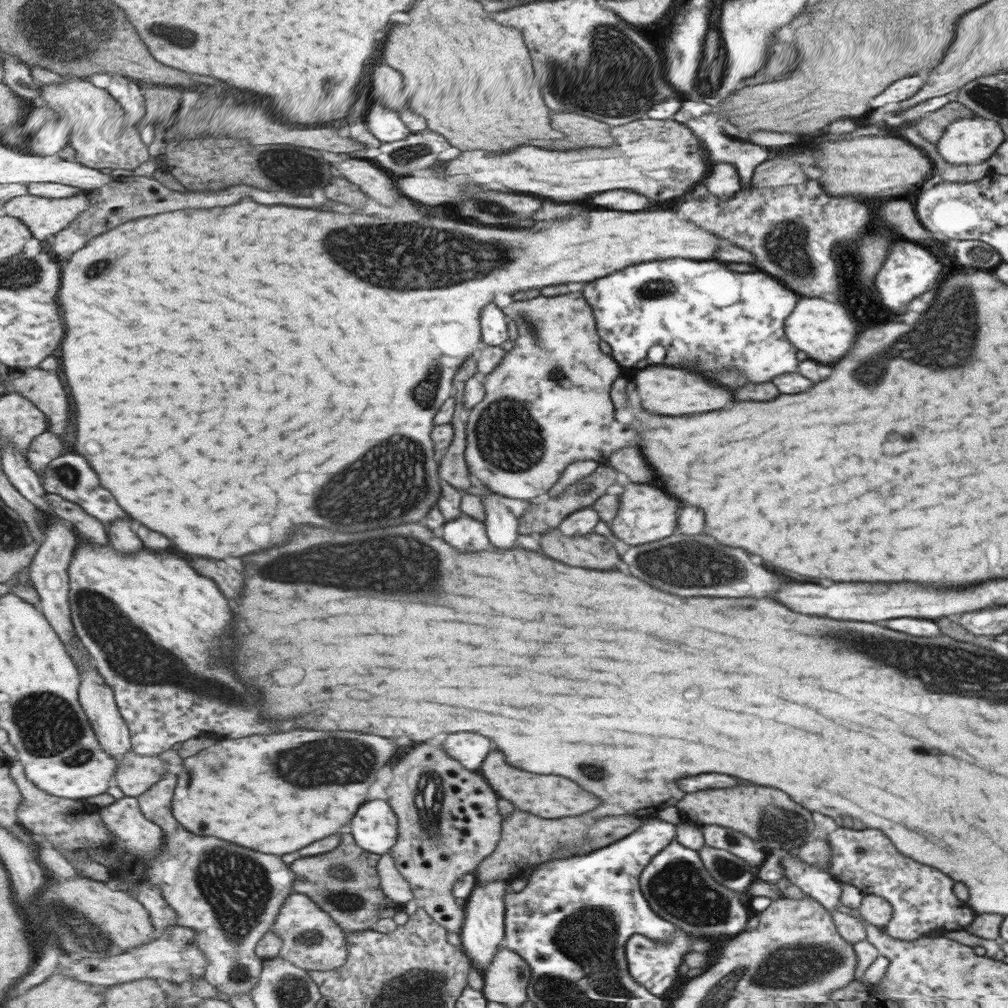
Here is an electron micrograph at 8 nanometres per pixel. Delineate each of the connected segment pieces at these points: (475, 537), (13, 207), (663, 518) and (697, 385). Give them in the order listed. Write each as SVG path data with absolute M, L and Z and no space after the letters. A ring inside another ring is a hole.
M462 513L457 518L444 522L445 526L443 526L441 540L451 544L451 548L461 550L461 552L489 548L483 522L479 522Z
M82 191L71 198L52 198L19 195L5 203L7 216L15 216L29 226L33 236L39 241L49 240L51 234L59 234L75 219L89 209L91 198L87 191Z
M623 481L623 491L619 494L619 505L613 519L607 523L611 534L626 545L637 546L667 539L677 531L677 500L667 496L653 484L637 484Z
M665 366L645 368L635 374L633 382L637 392L641 392L641 404L645 404L645 408L649 408L649 412L653 414L681 416L681 414L697 414L697 412L709 412L733 406L733 396L729 394L729 389L717 388L717 385L709 384L707 380L695 374L677 368L665 368Z

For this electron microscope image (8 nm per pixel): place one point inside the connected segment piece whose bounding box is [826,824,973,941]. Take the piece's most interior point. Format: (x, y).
(920, 895)

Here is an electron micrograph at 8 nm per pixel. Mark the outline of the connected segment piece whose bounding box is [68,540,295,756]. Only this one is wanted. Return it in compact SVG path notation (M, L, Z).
M80 540L68 571L76 634L116 693L117 706L132 734L132 750L141 756L157 756L195 736L215 734L217 741L235 740L295 728L293 720L285 720L283 724L263 720L261 694L237 678L237 670L231 664L235 646L239 644L235 614L217 584L197 574L187 560L175 554L141 550L135 558L125 556L127 554L117 552L113 544L101 546Z

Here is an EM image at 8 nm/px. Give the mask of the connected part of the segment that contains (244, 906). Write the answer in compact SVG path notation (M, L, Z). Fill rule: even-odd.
M166 773L165 779L157 782L140 796L140 808L144 816L165 831L165 846L159 858L147 860L149 868L145 870L146 878L159 886L169 905L177 911L177 924L182 927L197 929L199 948L207 955L207 973L205 979L221 993L237 996L251 994L259 984L261 973L265 970L265 959L257 955L261 939L273 930L284 908L285 900L294 892L297 873L289 868L281 856L267 856L237 844L229 844L211 836L197 836L185 830L173 816L172 803L177 788L178 776Z

